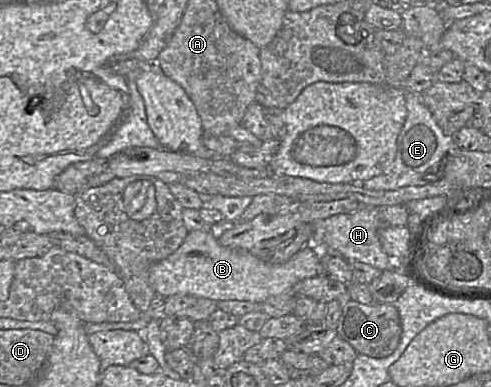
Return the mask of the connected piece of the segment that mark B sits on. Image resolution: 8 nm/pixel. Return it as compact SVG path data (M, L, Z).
M209 228L190 232L181 246L167 258L152 265L150 284L157 296L196 296L215 300L243 300L262 303L282 294L292 294L295 285L320 275L319 255L310 247L303 247L281 264L269 264L252 253L219 243Z

